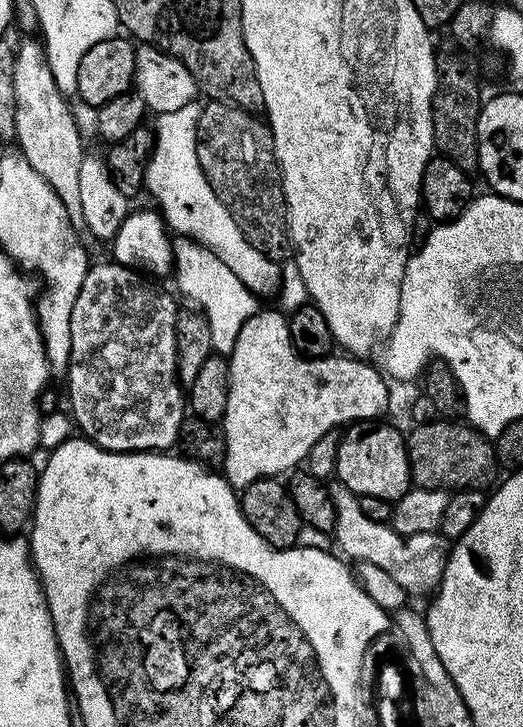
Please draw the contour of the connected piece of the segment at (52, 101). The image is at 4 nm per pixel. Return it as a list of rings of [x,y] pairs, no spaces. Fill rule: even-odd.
[[[24,44],[16,48],[14,74],[14,106],[16,107],[15,143],[20,143],[18,152],[50,184],[66,206],[70,222],[77,229],[84,228],[82,201],[78,195],[78,169],[86,148],[80,141],[80,128],[68,109],[65,95],[59,91],[48,68],[41,45]]]

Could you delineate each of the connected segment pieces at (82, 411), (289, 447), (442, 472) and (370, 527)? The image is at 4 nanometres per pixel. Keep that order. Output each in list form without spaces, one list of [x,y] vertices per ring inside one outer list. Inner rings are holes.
[[[107,262],[108,264],[93,263],[83,279],[82,288],[75,299],[73,314],[70,315],[70,362],[66,369],[68,376],[68,404],[70,415],[75,427],[80,428],[85,437],[104,448],[108,452],[159,452],[177,443],[180,439],[180,424],[186,415],[186,392],[176,377],[176,314],[178,304],[172,301],[168,292],[155,288],[151,279],[145,278],[137,269],[128,268],[124,264]]]
[[[257,310],[256,313],[244,323],[242,330],[238,330],[238,338],[234,342],[234,350],[231,356],[227,357],[228,397],[226,398],[226,414],[222,421],[222,431],[224,433],[222,475],[224,479],[228,481],[228,485],[237,490],[242,490],[246,486],[250,486],[255,480],[276,478],[281,475],[279,472],[285,471],[284,473],[287,473],[289,470],[303,465],[308,459],[310,446],[314,446],[314,442],[318,442],[318,438],[322,438],[322,434],[343,429],[345,426],[351,426],[357,422],[375,421],[377,418],[383,417],[380,415],[388,408],[387,382],[389,383],[389,381],[385,379],[381,369],[377,367],[377,365],[376,369],[374,365],[367,364],[369,362],[367,359],[353,358],[348,354],[339,354],[340,356],[336,356],[337,354],[329,354],[315,358],[301,356],[300,353],[297,352],[296,347],[290,342],[288,316],[285,315],[283,311],[280,312],[264,312],[264,310]]]
[[[437,418],[429,424],[416,424],[413,429],[412,433],[407,433],[406,439],[410,474],[415,487],[484,490],[492,479],[497,479],[498,461],[493,441],[467,423],[452,418]]]
[[[333,483],[330,491],[336,511],[334,544],[337,549],[341,548],[339,551],[345,557],[353,556],[353,561],[356,562],[374,562],[374,566],[386,570],[386,574],[390,574],[390,578],[394,578],[394,582],[398,582],[398,586],[402,586],[405,593],[412,595],[413,592],[416,596],[426,595],[425,597],[435,593],[450,551],[449,541],[445,540],[439,531],[403,536],[387,523],[366,518],[366,514],[362,514],[360,497],[353,494],[344,484]]]

